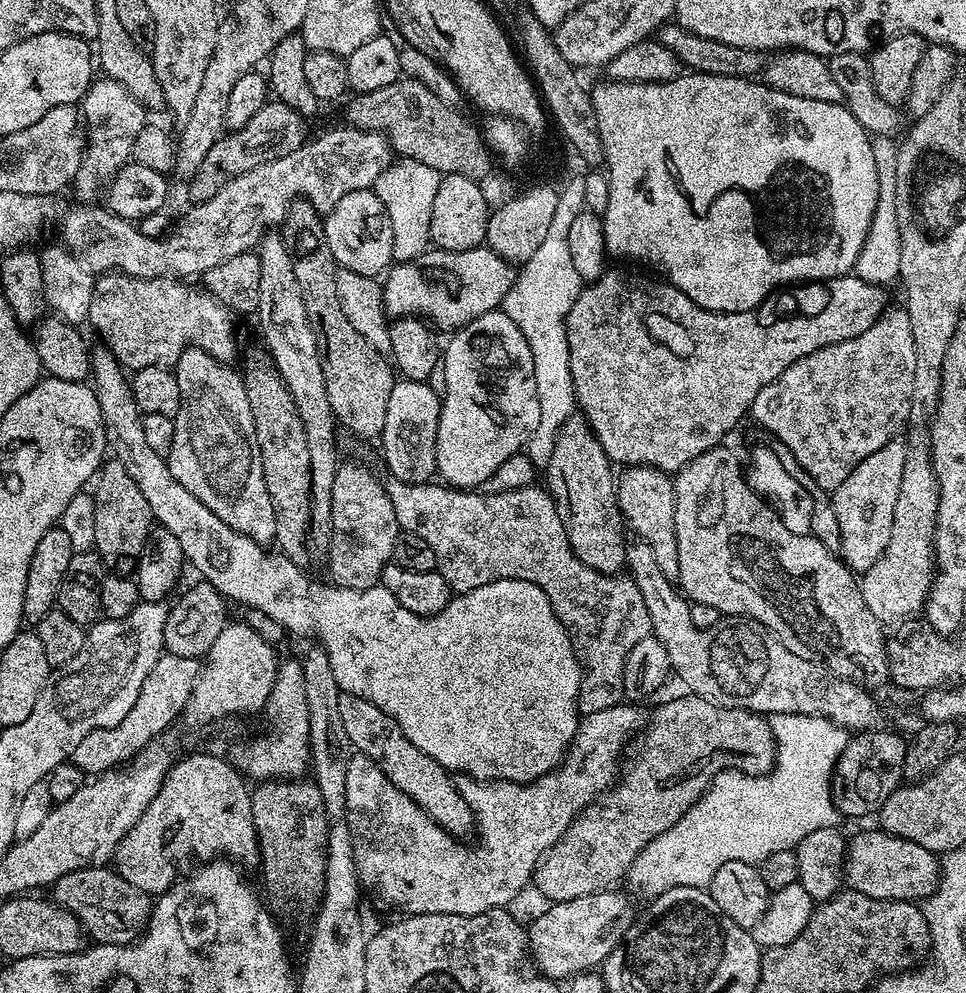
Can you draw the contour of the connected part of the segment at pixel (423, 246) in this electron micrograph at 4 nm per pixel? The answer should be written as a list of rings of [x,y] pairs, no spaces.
[[[403,158],[389,163],[376,179],[374,191],[386,206],[386,214],[390,214],[390,222],[394,226],[393,261],[416,260],[422,253],[429,251],[432,244],[430,213],[434,210],[434,197],[438,195],[441,179],[442,173],[438,170],[417,160]]]

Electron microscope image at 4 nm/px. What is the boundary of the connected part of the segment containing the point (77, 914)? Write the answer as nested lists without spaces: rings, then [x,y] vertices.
[[[108,866],[74,870],[58,878],[51,885],[50,896],[55,903],[70,910],[85,933],[98,944],[131,944],[147,928],[154,903],[149,893],[138,890],[138,886],[130,886],[126,878]]]

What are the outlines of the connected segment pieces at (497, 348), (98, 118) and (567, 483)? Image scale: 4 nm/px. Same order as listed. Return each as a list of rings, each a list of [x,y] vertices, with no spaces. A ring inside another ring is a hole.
[[[503,310],[487,312],[478,318],[474,318],[474,322],[470,322],[464,328],[455,329],[451,336],[452,341],[446,344],[442,352],[444,388],[442,387],[440,421],[438,422],[438,438],[436,439],[436,471],[439,479],[453,489],[476,490],[491,481],[492,477],[496,475],[496,471],[502,466],[502,462],[506,462],[511,456],[517,455],[527,445],[528,440],[538,426],[540,403],[538,402],[538,386],[534,382],[534,354],[530,354],[530,342],[526,342],[522,330],[518,330],[518,326],[514,326],[514,322]]]
[[[100,78],[93,81],[87,94],[80,102],[80,112],[86,129],[86,145],[84,158],[74,181],[74,189],[80,193],[79,199],[84,202],[93,201],[93,197],[103,189],[103,186],[115,175],[122,165],[129,163],[134,144],[134,138],[138,136],[147,123],[148,117],[144,107],[121,86],[116,80]]]
[[[573,414],[556,437],[554,454],[546,465],[547,491],[556,501],[558,518],[574,554],[594,570],[607,576],[623,573],[626,568],[626,521],[616,501],[617,477],[612,476],[613,461],[598,442],[583,415]]]

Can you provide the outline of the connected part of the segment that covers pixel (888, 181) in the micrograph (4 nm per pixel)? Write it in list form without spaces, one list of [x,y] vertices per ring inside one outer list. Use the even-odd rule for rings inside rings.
[[[878,135],[873,137],[871,149],[874,155],[874,164],[878,166],[879,202],[876,211],[871,216],[870,230],[867,231],[867,240],[859,251],[855,260],[853,273],[871,284],[888,285],[899,277],[901,266],[901,235],[898,233],[897,218],[897,141],[890,136]]]

